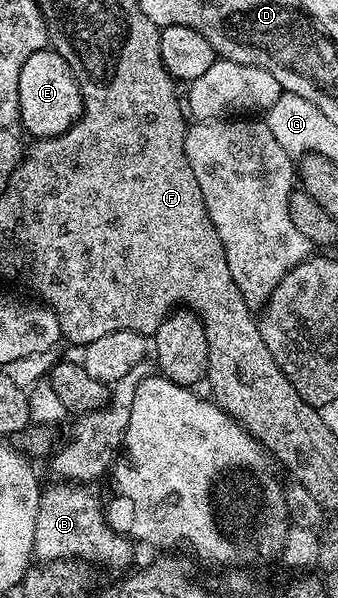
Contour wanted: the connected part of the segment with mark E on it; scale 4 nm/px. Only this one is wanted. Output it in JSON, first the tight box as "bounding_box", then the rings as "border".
{"bounding_box":[19,49,83,140],"border":[[[46,49],[31,53],[23,64],[23,73],[19,73],[19,123],[25,126],[33,134],[34,140],[50,139],[56,135],[62,135],[67,129],[71,129],[81,117],[83,104],[81,101],[81,90],[77,84],[77,78],[72,69],[63,61],[58,51]]]}

